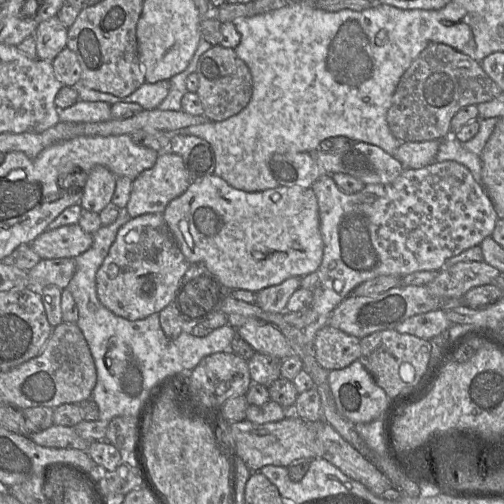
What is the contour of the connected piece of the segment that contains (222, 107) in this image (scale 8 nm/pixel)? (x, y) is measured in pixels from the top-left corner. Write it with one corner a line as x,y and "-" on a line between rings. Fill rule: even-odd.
212,46
200,57
195,72
199,76
196,93
203,104
203,115
208,120
223,121
238,114
248,105
253,93
253,78
246,63
233,48

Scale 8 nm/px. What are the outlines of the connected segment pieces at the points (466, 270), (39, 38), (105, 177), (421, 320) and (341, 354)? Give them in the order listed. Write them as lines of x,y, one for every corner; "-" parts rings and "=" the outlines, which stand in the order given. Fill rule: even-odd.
484,261
458,262
449,268
442,268
426,286
433,296
462,299
472,288
491,284
500,274
497,268
=
58,16
41,22
34,33
36,39
37,58
52,62
58,53
67,45
66,28
=
97,165
89,173
83,188
80,205
100,213
112,201
117,177
106,167
=
438,309
409,317
399,324
395,330
402,334
414,335
429,341
447,331
452,324
446,317
446,312
=
327,324
315,336
313,354
324,369
343,369
359,360
361,341

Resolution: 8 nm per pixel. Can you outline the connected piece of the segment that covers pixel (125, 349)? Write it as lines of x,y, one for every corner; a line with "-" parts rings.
103,228
92,234
92,246
74,258
76,270
66,289
71,292
77,305
76,324
81,329
95,362
97,381
91,398
99,407
99,420
109,422
117,416
132,416
136,423
161,388
177,384
204,357
230,350
237,331
227,324
212,330
205,337
196,337
186,328
172,340
162,330
158,313
130,321
106,308
97,296
96,273
108,255
119,229
106,231

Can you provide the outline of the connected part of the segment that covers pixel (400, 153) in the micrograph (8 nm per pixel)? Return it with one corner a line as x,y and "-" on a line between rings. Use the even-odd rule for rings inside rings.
441,139
428,141
405,141
396,150
396,157
405,169
418,169
435,161

